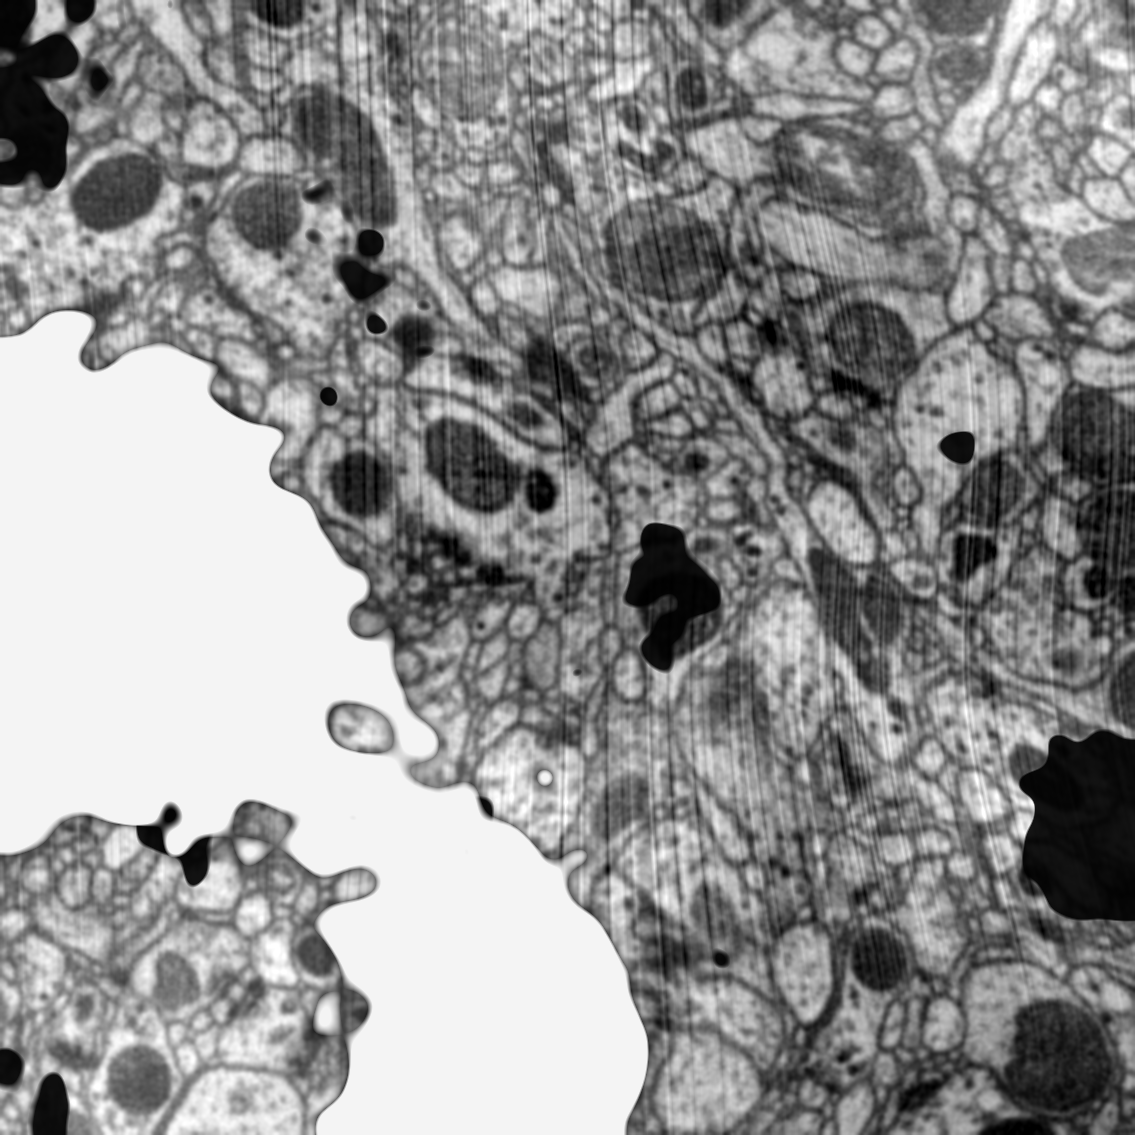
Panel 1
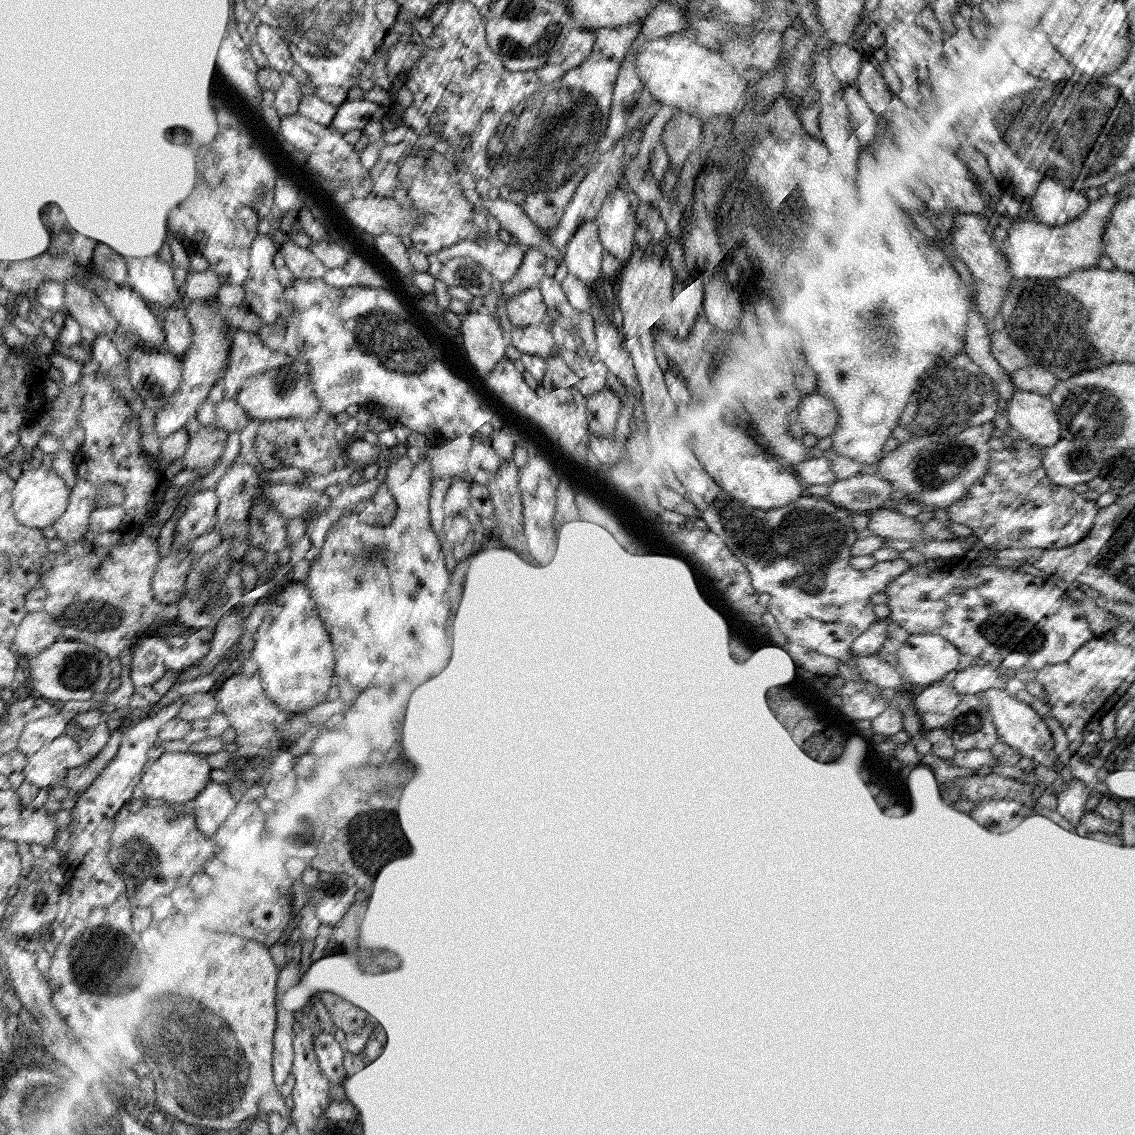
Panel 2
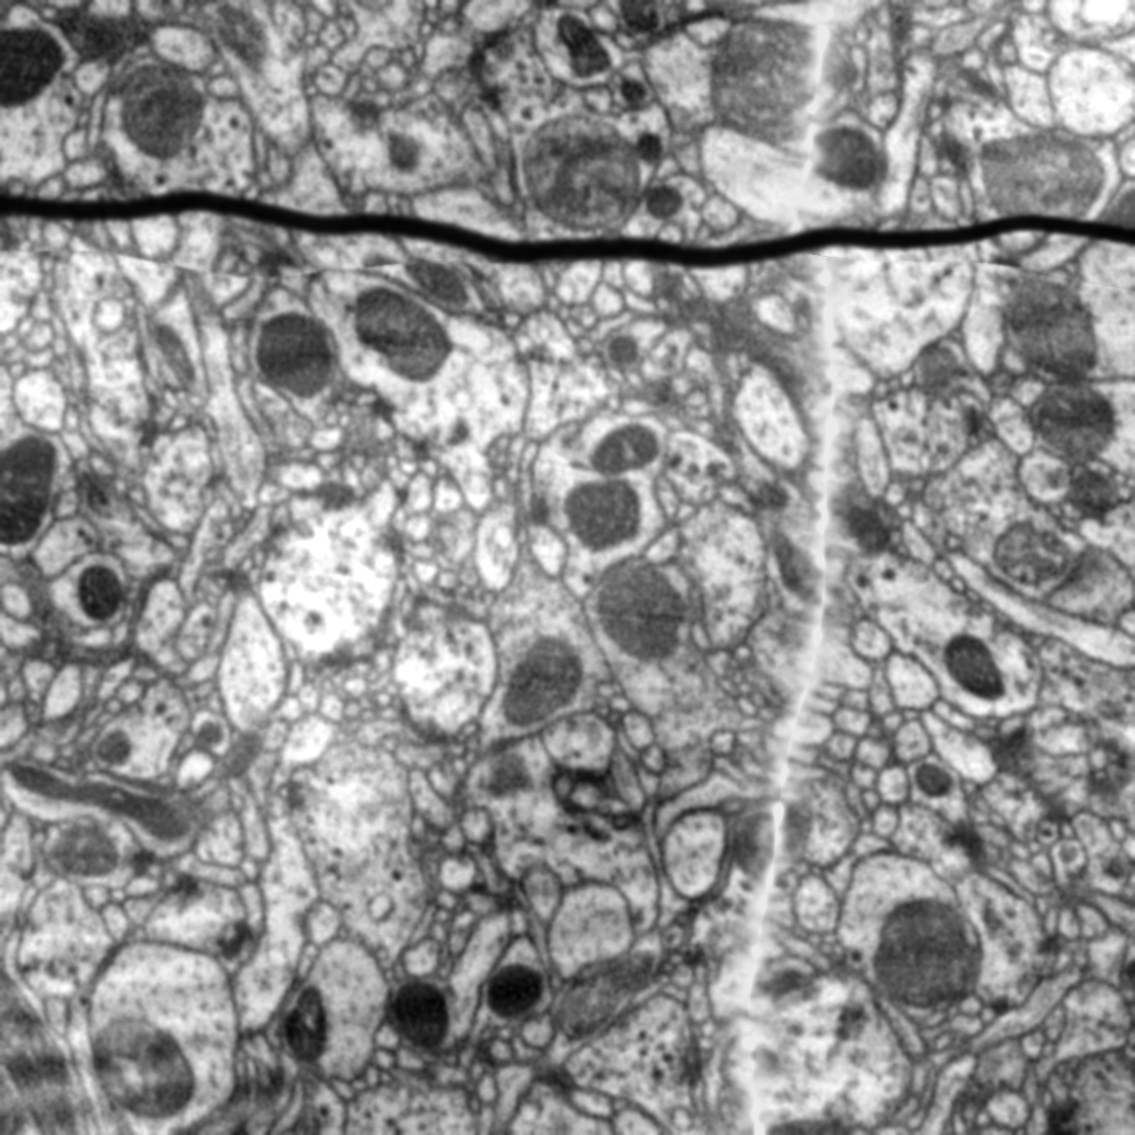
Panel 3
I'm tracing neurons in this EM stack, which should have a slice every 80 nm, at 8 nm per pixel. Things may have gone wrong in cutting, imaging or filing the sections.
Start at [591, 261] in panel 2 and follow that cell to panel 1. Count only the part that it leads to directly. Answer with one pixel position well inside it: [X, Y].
[710, 341]

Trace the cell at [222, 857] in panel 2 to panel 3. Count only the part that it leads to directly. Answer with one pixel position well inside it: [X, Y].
[221, 843]

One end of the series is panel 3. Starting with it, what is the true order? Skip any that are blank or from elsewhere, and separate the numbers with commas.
3, 1, 2

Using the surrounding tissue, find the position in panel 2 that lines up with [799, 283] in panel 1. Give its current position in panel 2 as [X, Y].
[679, 137]

